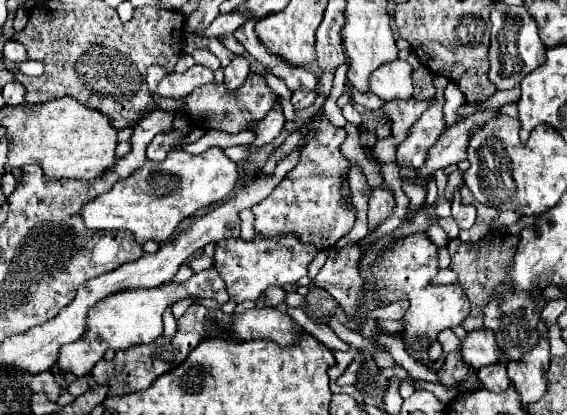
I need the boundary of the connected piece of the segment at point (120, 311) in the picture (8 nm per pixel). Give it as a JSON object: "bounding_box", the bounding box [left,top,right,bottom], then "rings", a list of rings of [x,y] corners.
{"bounding_box":[58,267,228,377],"rings":[[[214,267],[194,273],[184,283],[164,283],[164,285],[152,287],[152,289],[124,289],[124,291],[110,293],[108,297],[100,299],[96,303],[96,307],[92,307],[92,311],[88,313],[88,327],[86,327],[84,337],[74,343],[68,343],[60,349],[58,371],[82,377],[92,371],[92,367],[102,359],[102,355],[108,349],[118,351],[118,349],[126,349],[130,345],[152,343],[154,339],[158,339],[162,335],[162,313],[168,307],[172,307],[176,301],[186,299],[186,297],[204,297],[204,299],[214,299],[218,303],[228,301],[224,281]]]}

